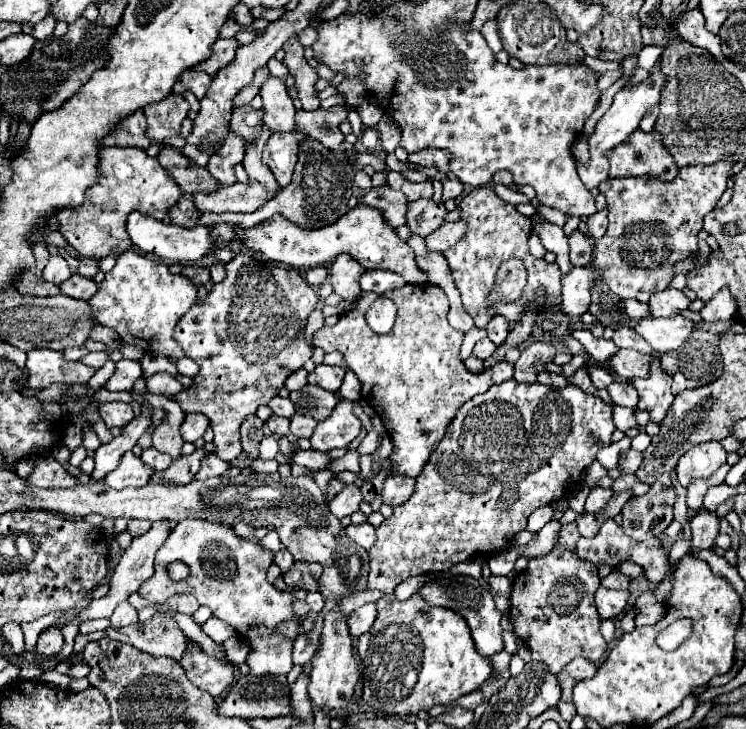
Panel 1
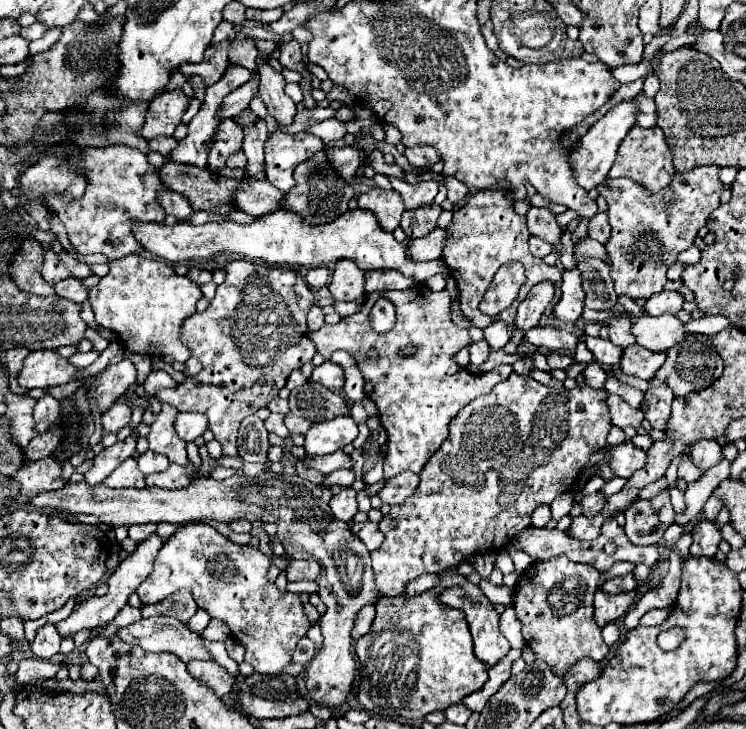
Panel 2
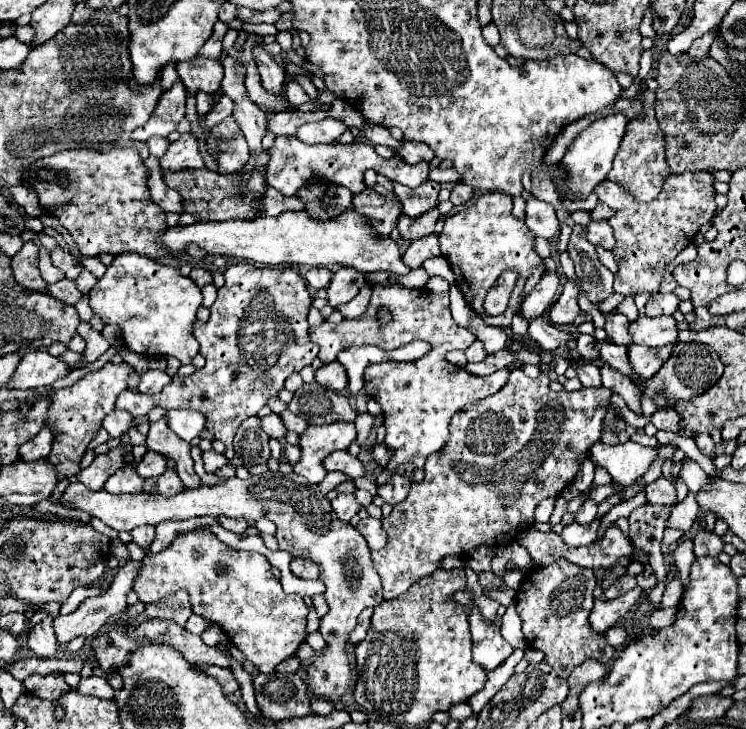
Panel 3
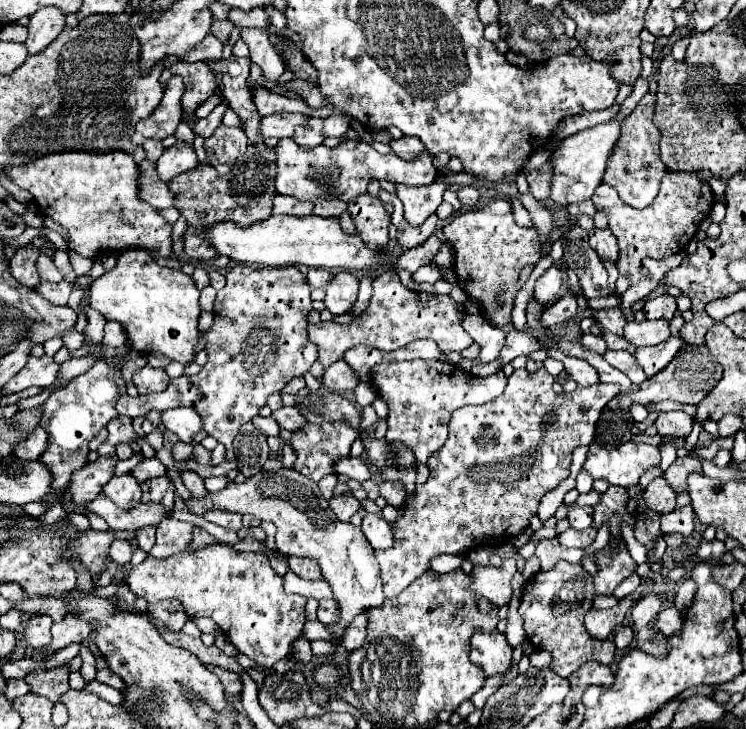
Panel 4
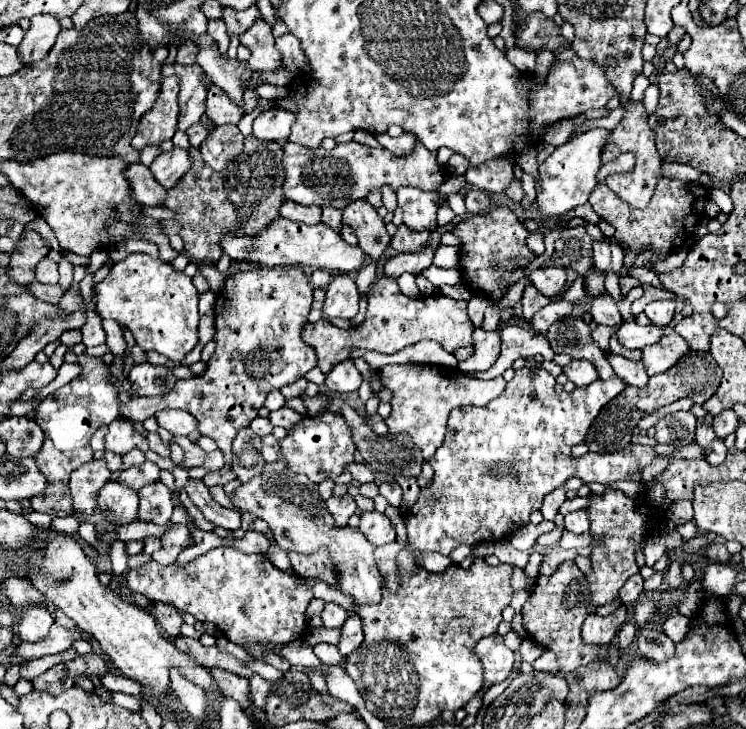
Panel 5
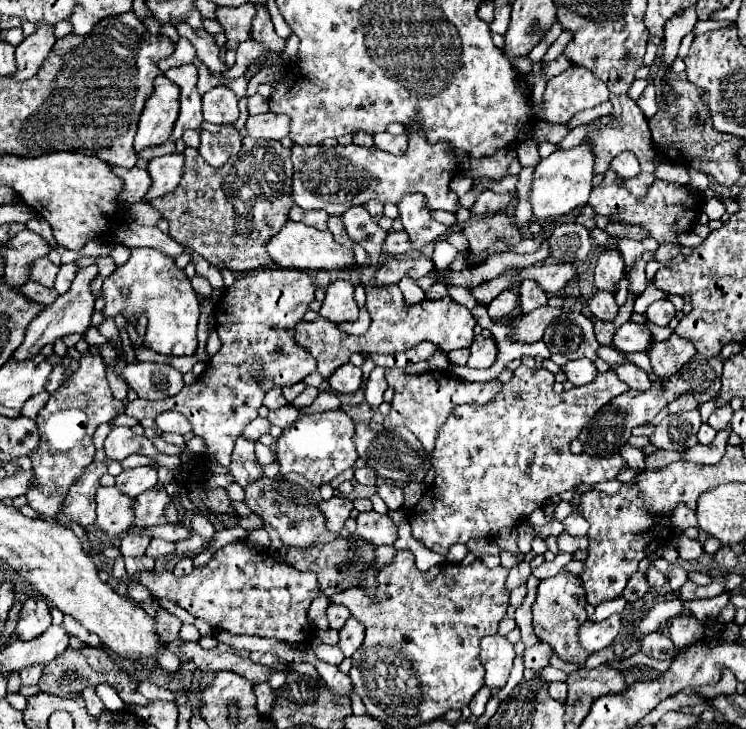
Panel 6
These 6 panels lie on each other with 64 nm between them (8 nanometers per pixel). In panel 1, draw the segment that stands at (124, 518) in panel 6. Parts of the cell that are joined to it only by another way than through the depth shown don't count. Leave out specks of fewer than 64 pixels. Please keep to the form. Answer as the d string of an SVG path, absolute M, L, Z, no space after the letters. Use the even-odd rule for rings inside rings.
M126 452L120 466L116 470L112 470L104 482L116 490L122 490L126 486L144 486L148 484L152 476L150 468L144 468L144 464L140 464L140 458L134 456L132 452Z

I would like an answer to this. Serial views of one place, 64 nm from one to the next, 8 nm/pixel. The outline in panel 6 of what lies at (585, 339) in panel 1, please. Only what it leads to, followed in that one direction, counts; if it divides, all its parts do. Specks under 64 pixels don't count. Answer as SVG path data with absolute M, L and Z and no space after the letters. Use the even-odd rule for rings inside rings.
M624 364L624 366L614 368L614 370L618 372L620 380L624 380L632 390L646 392L646 390L652 386L652 384L650 384L650 380L648 380L648 374L646 374L642 368L634 366L634 364Z

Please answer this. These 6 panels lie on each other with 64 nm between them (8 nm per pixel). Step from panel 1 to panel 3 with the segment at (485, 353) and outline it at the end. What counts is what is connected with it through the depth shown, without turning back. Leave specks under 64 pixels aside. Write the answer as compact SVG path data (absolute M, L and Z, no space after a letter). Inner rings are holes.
M476 340L474 344L470 344L466 350L464 350L464 354L466 354L466 360L468 362L482 362L486 356L484 356L484 346Z

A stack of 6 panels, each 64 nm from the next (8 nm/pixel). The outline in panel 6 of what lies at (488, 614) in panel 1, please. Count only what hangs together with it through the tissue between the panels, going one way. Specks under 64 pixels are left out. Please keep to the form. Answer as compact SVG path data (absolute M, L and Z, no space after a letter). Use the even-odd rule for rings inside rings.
M486 636L480 646L480 662L486 670L486 686L504 688L516 656L514 646L510 646L504 636Z

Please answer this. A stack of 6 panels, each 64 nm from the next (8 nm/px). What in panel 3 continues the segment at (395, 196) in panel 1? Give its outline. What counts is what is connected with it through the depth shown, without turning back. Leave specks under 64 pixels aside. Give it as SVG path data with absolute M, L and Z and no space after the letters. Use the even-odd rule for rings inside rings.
M370 188L356 194L352 198L352 206L358 214L366 218L366 222L374 228L378 236L390 235L390 230L396 226L398 214L402 210L398 200L386 200L384 196L380 196L376 190L370 190Z

